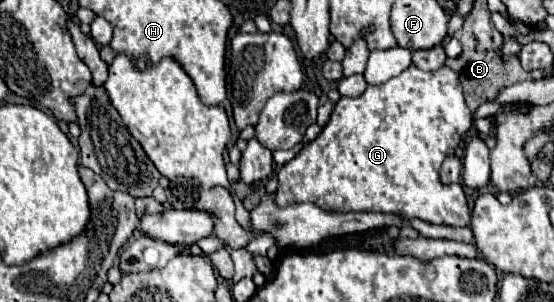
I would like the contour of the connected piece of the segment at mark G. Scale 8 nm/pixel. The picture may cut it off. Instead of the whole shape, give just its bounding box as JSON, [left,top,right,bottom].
[275,64,471,226]

